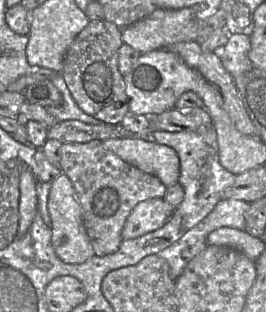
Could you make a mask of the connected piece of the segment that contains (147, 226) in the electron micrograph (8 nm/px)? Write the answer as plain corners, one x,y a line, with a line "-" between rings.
164,198
139,202
128,216
121,236
123,240
141,237
161,228
173,215
173,208

